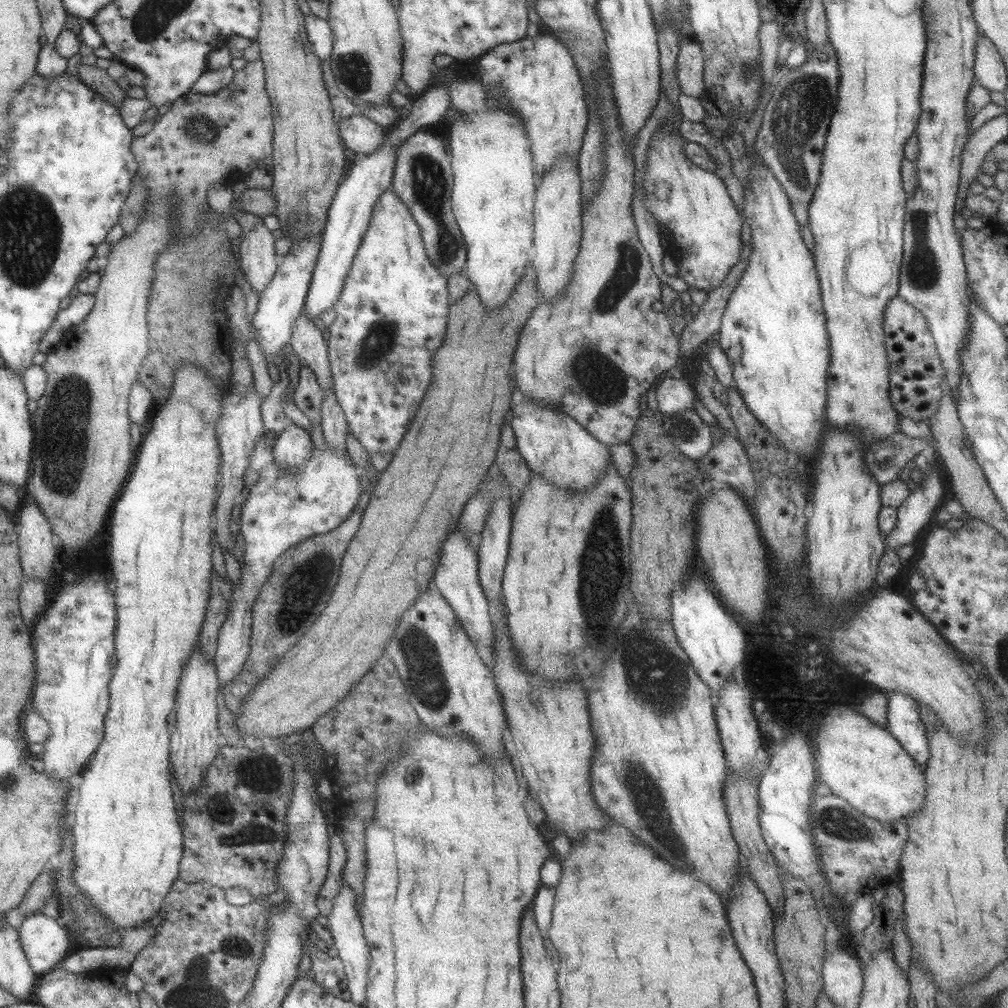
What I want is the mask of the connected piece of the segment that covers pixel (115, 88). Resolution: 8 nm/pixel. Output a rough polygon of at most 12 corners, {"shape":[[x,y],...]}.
{"shape":[[79,62],[77,76],[119,108],[126,99],[106,70]]}

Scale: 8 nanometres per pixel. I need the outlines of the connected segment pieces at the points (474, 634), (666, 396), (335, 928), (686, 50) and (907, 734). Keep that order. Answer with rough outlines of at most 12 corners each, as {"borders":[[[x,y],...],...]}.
{"borders":[[[459,530],[443,543],[432,580],[483,664],[494,624],[477,580],[475,546]],[[685,376],[660,377],[654,385],[663,416],[693,410],[696,392]],[[340,878],[327,929],[350,1001],[366,1001],[369,945]],[[680,45],[676,79],[680,94],[704,92],[702,46]],[[890,692],[886,729],[923,767],[929,747],[916,700]]]}

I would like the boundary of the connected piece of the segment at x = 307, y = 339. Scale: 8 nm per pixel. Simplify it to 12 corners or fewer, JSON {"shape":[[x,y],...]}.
{"shape":[[304,308],[288,343],[321,390],[332,376],[328,346]]}

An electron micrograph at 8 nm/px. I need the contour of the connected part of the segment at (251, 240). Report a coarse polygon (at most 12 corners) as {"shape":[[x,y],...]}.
{"shape":[[259,224],[234,248],[260,296],[278,267],[271,230]]}

